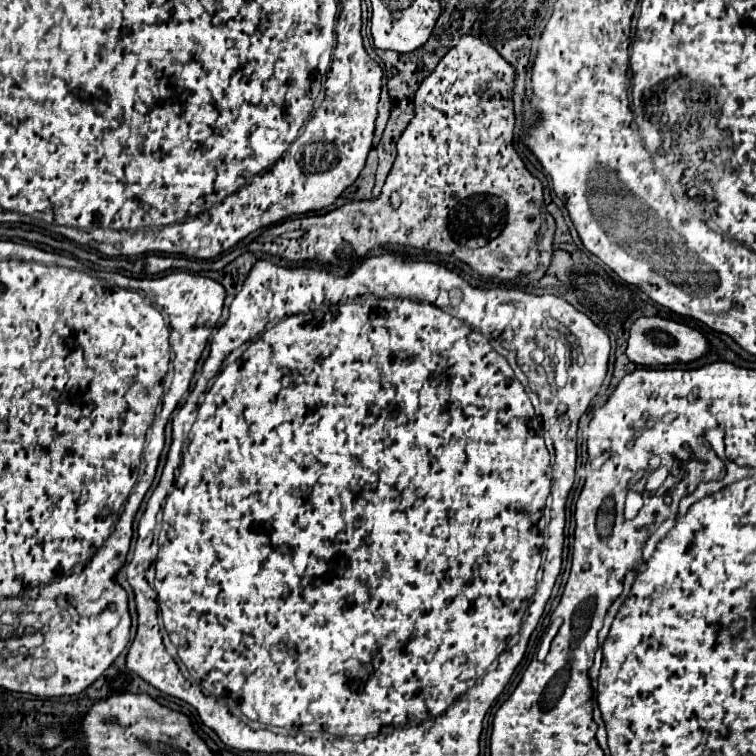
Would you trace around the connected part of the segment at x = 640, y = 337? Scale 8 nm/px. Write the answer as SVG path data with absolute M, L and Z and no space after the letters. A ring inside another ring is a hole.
M642 316L632 322L626 356L630 362L638 366L670 366L670 364L686 364L708 352L708 340L694 328L660 318L660 316Z

